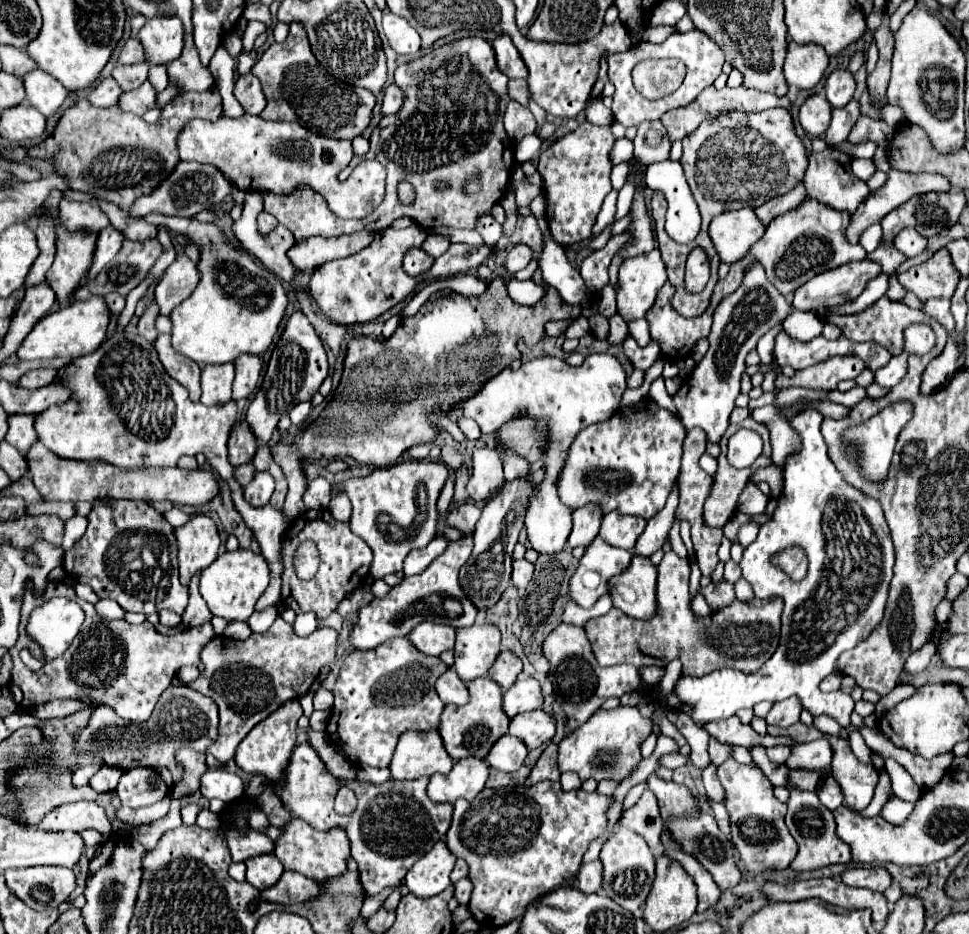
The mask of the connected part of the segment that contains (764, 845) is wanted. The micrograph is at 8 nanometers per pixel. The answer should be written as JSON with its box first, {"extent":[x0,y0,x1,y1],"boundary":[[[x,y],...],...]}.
{"extent":[718,757,796,873],"boundary":[[[728,757],[718,767],[718,779],[726,791],[724,805],[730,815],[732,841],[744,867],[752,873],[760,873],[764,869],[786,869],[796,857],[796,841],[784,823],[786,805],[774,797],[768,777],[754,763],[740,765]]]}

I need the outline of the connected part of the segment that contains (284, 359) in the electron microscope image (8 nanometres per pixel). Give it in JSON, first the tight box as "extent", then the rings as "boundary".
{"extent":[246,311,330,445],"boundary":[[[300,311],[294,313],[286,323],[280,341],[276,343],[276,349],[272,351],[264,383],[248,407],[246,421],[254,437],[260,441],[260,445],[266,445],[270,441],[284,413],[290,413],[298,403],[312,399],[312,395],[318,391],[322,381],[328,377],[328,371],[330,371],[328,357],[320,337],[316,335],[314,327],[310,325],[304,313]]]}

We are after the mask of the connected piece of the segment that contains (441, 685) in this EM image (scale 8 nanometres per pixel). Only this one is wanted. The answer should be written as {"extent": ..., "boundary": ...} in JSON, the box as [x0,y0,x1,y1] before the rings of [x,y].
{"extent":[436,667,470,705],"boundary":[[[450,667],[438,681],[436,681],[436,691],[444,705],[466,705],[470,695],[466,683],[456,675],[456,671]]]}

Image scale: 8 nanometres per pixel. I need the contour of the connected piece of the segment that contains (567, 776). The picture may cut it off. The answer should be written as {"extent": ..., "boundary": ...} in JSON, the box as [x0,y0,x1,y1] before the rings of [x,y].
{"extent":[560,773,580,791],"boundary":[[[562,773],[560,777],[560,785],[564,791],[572,791],[572,789],[580,789],[580,779],[576,773]]]}

